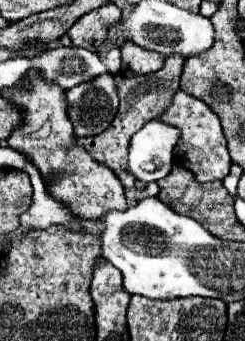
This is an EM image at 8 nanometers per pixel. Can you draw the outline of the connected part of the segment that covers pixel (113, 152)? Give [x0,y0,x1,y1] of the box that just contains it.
[99,56,183,188]

